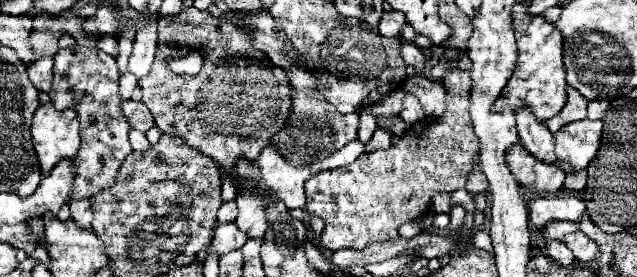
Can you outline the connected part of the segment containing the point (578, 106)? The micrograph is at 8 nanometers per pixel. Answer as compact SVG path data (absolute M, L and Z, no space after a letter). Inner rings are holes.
M567 88L567 104L557 116L553 116L547 122L547 128L555 134L561 126L575 120L583 120L583 118L587 118L587 100L575 88Z

